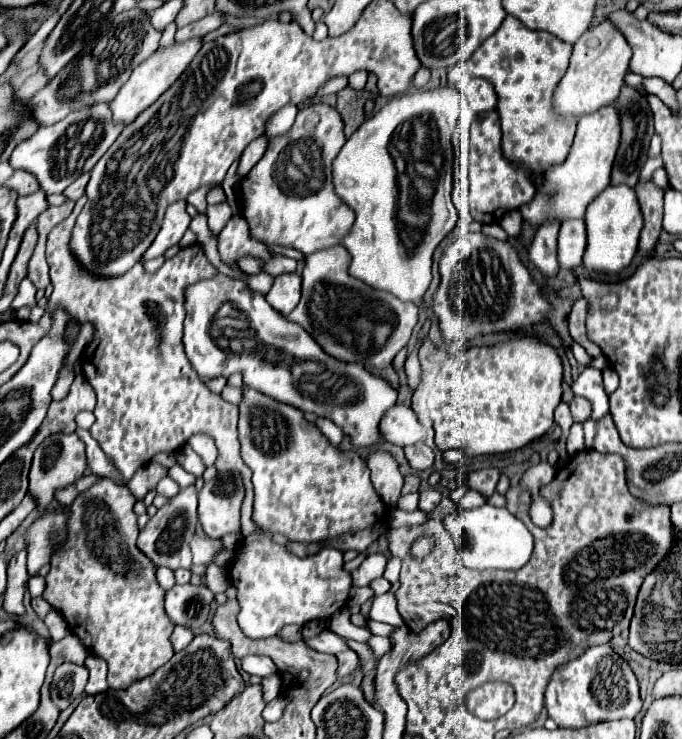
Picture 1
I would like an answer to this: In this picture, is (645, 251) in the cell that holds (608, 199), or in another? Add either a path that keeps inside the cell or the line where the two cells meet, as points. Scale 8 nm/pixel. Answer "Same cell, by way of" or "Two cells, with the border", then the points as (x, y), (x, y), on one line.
Two cells, with the border (634, 188), (637, 195), (637, 200), (639, 201), (639, 206), (641, 207), (643, 217), (643, 227), (639, 238), (638, 252)

